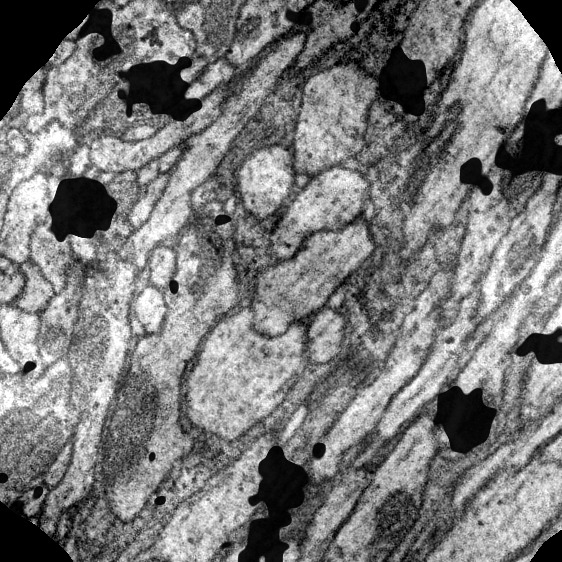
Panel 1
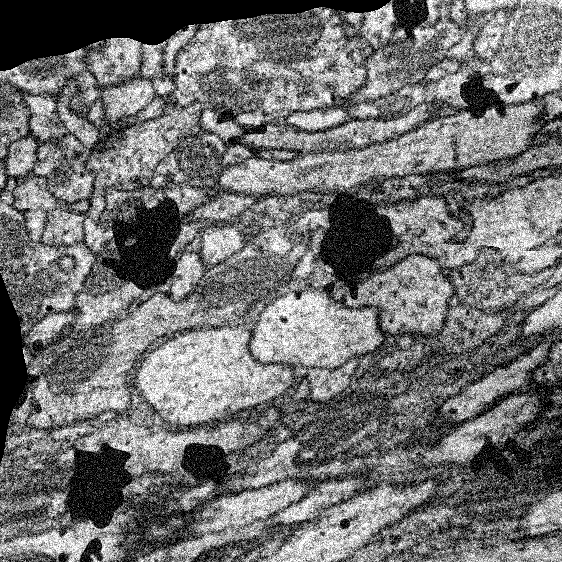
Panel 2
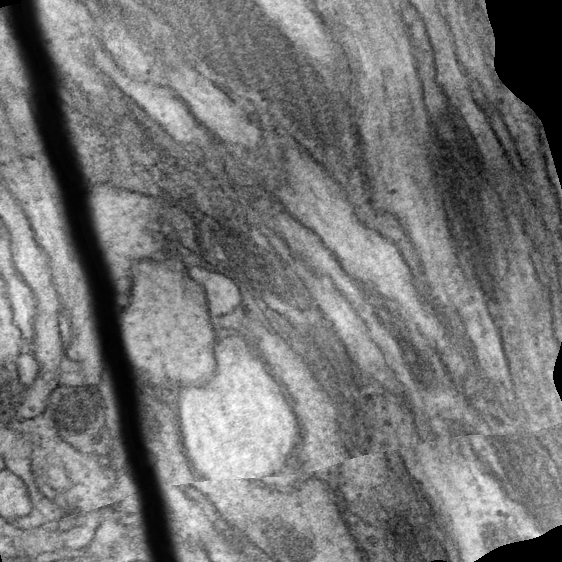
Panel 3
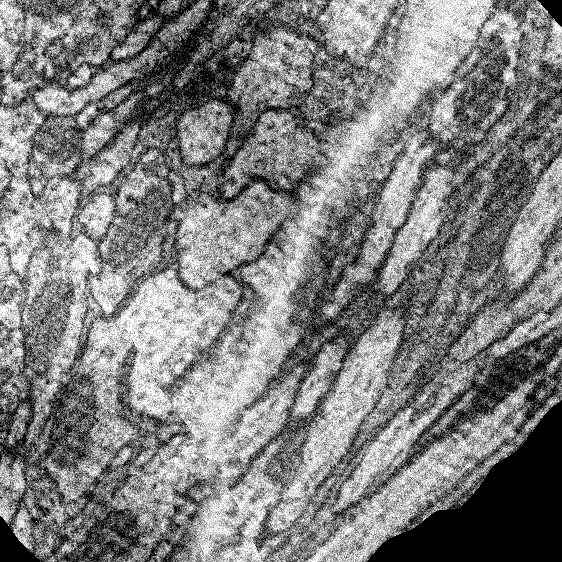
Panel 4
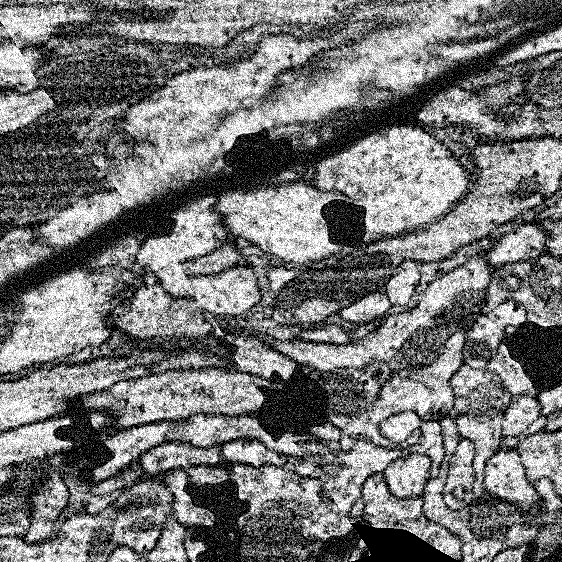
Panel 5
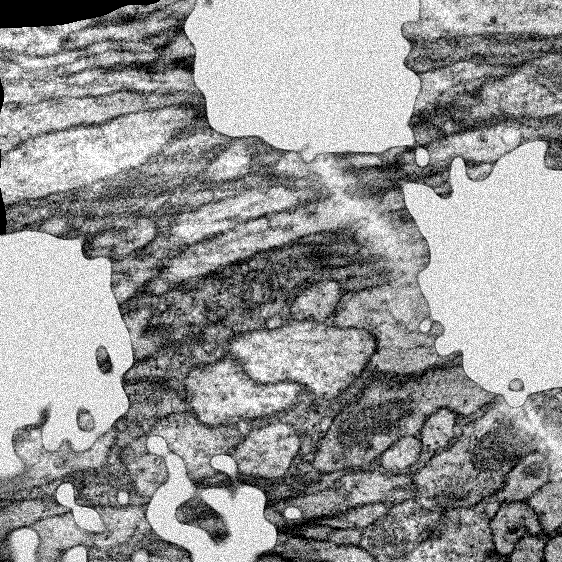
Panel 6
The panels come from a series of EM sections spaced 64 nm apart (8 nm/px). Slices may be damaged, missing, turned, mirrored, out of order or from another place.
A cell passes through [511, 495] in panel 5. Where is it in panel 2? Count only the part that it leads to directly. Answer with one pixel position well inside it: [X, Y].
[43, 124]

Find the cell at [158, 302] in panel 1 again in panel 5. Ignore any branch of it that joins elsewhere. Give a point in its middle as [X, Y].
[400, 288]

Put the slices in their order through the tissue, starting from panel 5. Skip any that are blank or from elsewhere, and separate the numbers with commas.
5, 3, 2, 4, 6, 1

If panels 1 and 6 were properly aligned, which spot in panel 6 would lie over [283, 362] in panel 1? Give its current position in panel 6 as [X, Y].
[369, 306]

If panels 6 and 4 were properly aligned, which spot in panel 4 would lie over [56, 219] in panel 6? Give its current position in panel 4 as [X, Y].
[527, 153]

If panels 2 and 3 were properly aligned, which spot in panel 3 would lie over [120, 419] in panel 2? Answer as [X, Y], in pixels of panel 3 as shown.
[333, 482]

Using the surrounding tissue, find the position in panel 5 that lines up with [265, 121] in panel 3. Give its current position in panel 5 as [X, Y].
[109, 127]

